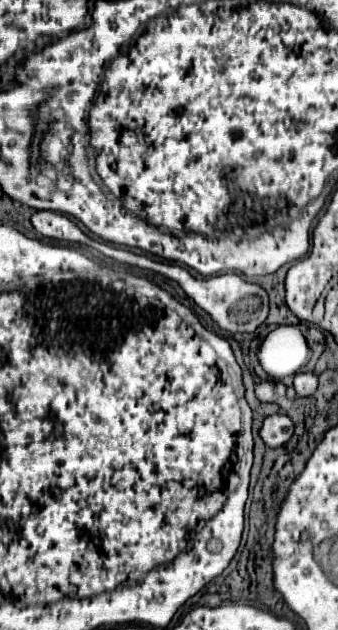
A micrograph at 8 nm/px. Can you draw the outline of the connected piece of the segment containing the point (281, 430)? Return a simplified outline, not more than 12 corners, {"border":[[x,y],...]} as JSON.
{"border":[[287,413],[269,415],[259,435],[267,447],[285,445],[293,425]]}

